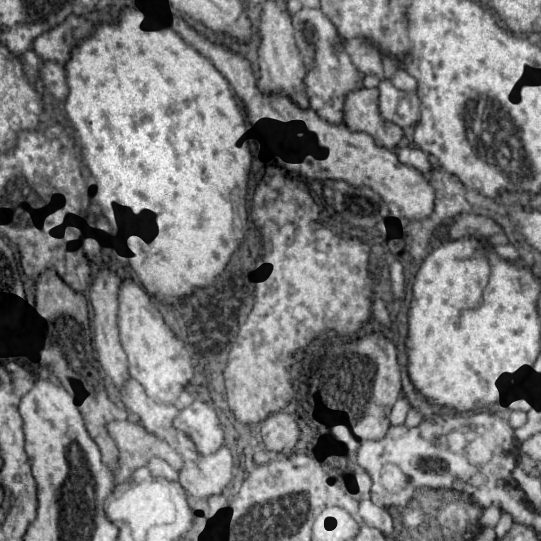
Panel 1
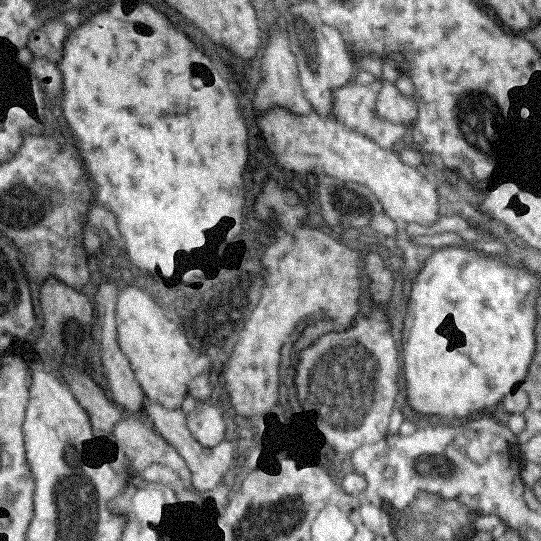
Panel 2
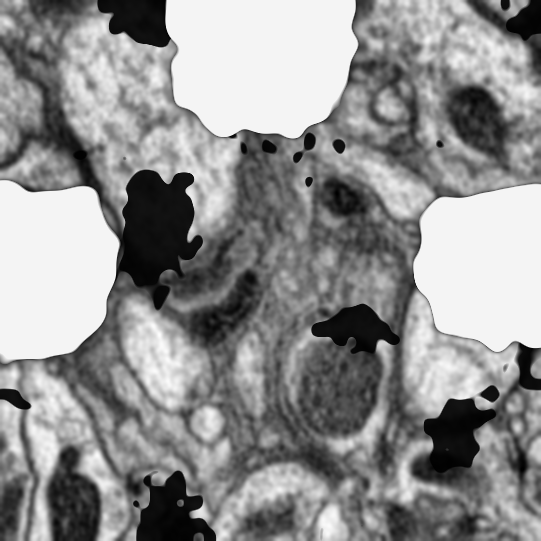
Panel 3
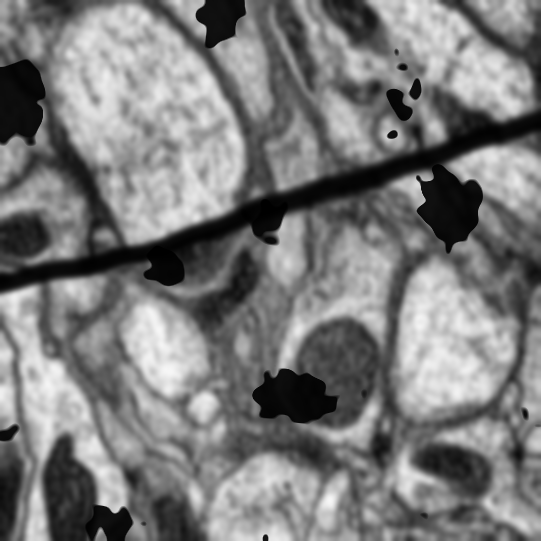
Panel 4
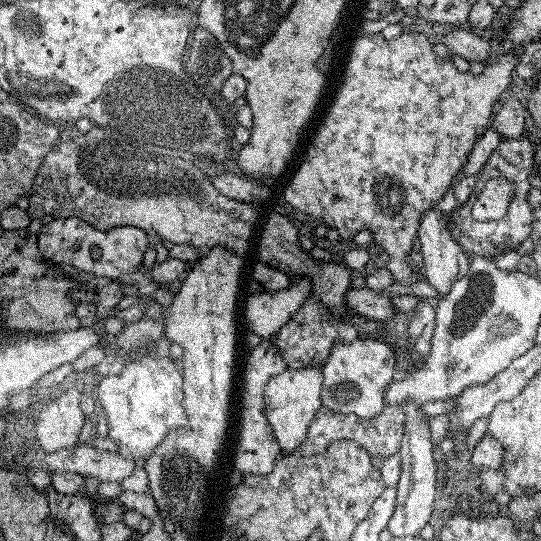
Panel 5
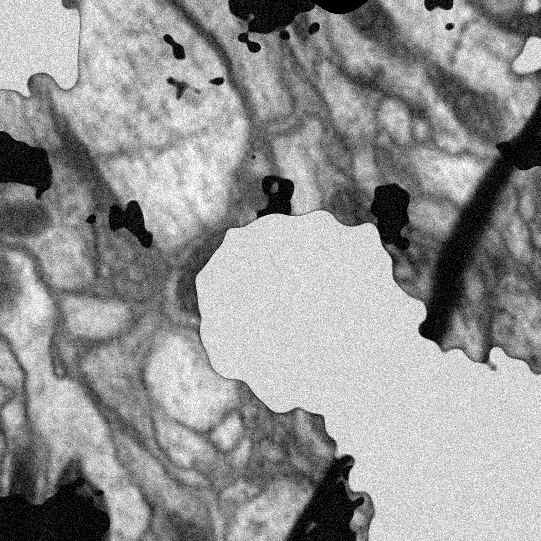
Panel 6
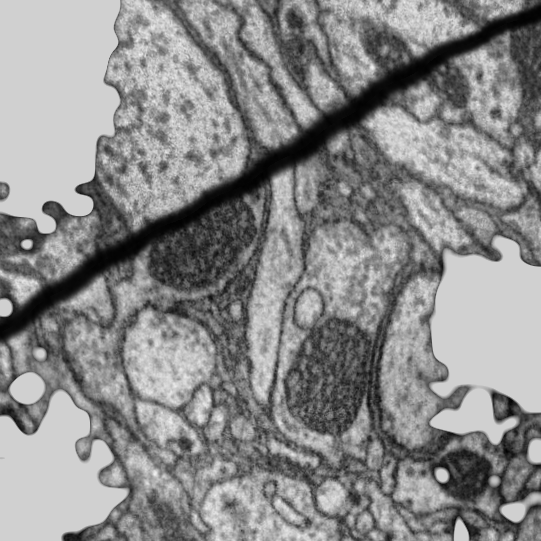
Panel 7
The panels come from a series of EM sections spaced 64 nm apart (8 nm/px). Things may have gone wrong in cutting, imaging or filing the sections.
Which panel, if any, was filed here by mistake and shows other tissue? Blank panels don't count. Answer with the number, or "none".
5

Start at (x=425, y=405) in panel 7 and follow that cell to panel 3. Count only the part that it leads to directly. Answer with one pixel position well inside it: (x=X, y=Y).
(x=463, y=348)

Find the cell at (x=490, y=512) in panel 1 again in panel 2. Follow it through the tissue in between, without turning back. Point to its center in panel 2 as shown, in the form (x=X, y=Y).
(x=483, y=523)

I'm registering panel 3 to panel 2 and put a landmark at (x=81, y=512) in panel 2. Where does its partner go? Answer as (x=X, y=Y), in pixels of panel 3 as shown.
(x=81, y=512)

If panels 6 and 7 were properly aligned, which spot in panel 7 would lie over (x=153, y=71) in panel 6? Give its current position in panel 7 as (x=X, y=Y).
(x=153, y=84)

